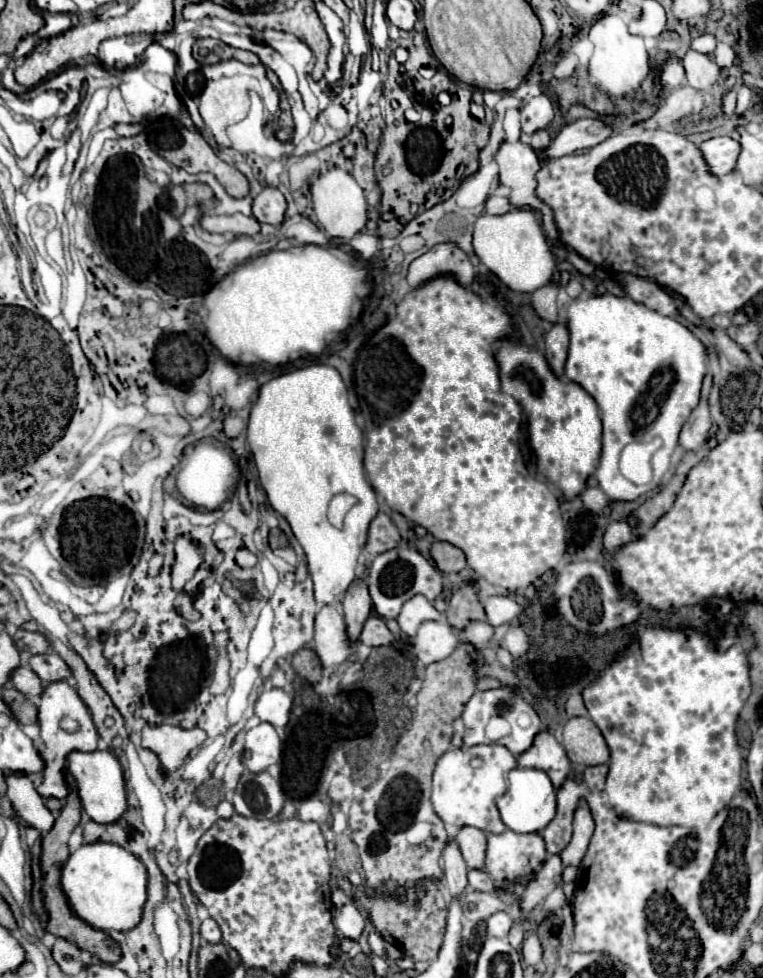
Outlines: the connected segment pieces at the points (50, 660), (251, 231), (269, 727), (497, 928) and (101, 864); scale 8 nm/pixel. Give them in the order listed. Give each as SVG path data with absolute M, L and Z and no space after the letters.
M45 652L45 654L33 656L31 668L37 672L37 676L45 684L53 684L57 680L73 678L73 676L69 676L69 668L65 668L65 660L61 660L61 656L57 656L55 652Z
M233 214L233 216L203 216L201 226L207 232L233 232L233 234L245 234L245 236L255 236L259 232L259 222L253 216L243 216L243 214Z
M261 722L259 726L251 728L245 736L245 752L243 752L243 764L251 772L263 772L271 764L277 764L281 760L281 738L273 724Z
M495 912L487 918L487 934L497 936L497 938L507 938L509 930L513 926L513 918L509 912Z
M93 842L77 848L63 866L61 886L73 912L97 930L127 932L143 918L143 906L147 902L147 868L135 854L117 844Z

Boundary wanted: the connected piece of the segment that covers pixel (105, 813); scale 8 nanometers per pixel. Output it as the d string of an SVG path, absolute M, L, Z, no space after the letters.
M95 750L95 752L71 752L69 758L69 770L77 780L79 798L83 804L83 810L89 814L91 820L99 824L115 824L123 818L127 812L127 796L125 796L125 780L123 780L123 768L119 760L109 750Z

